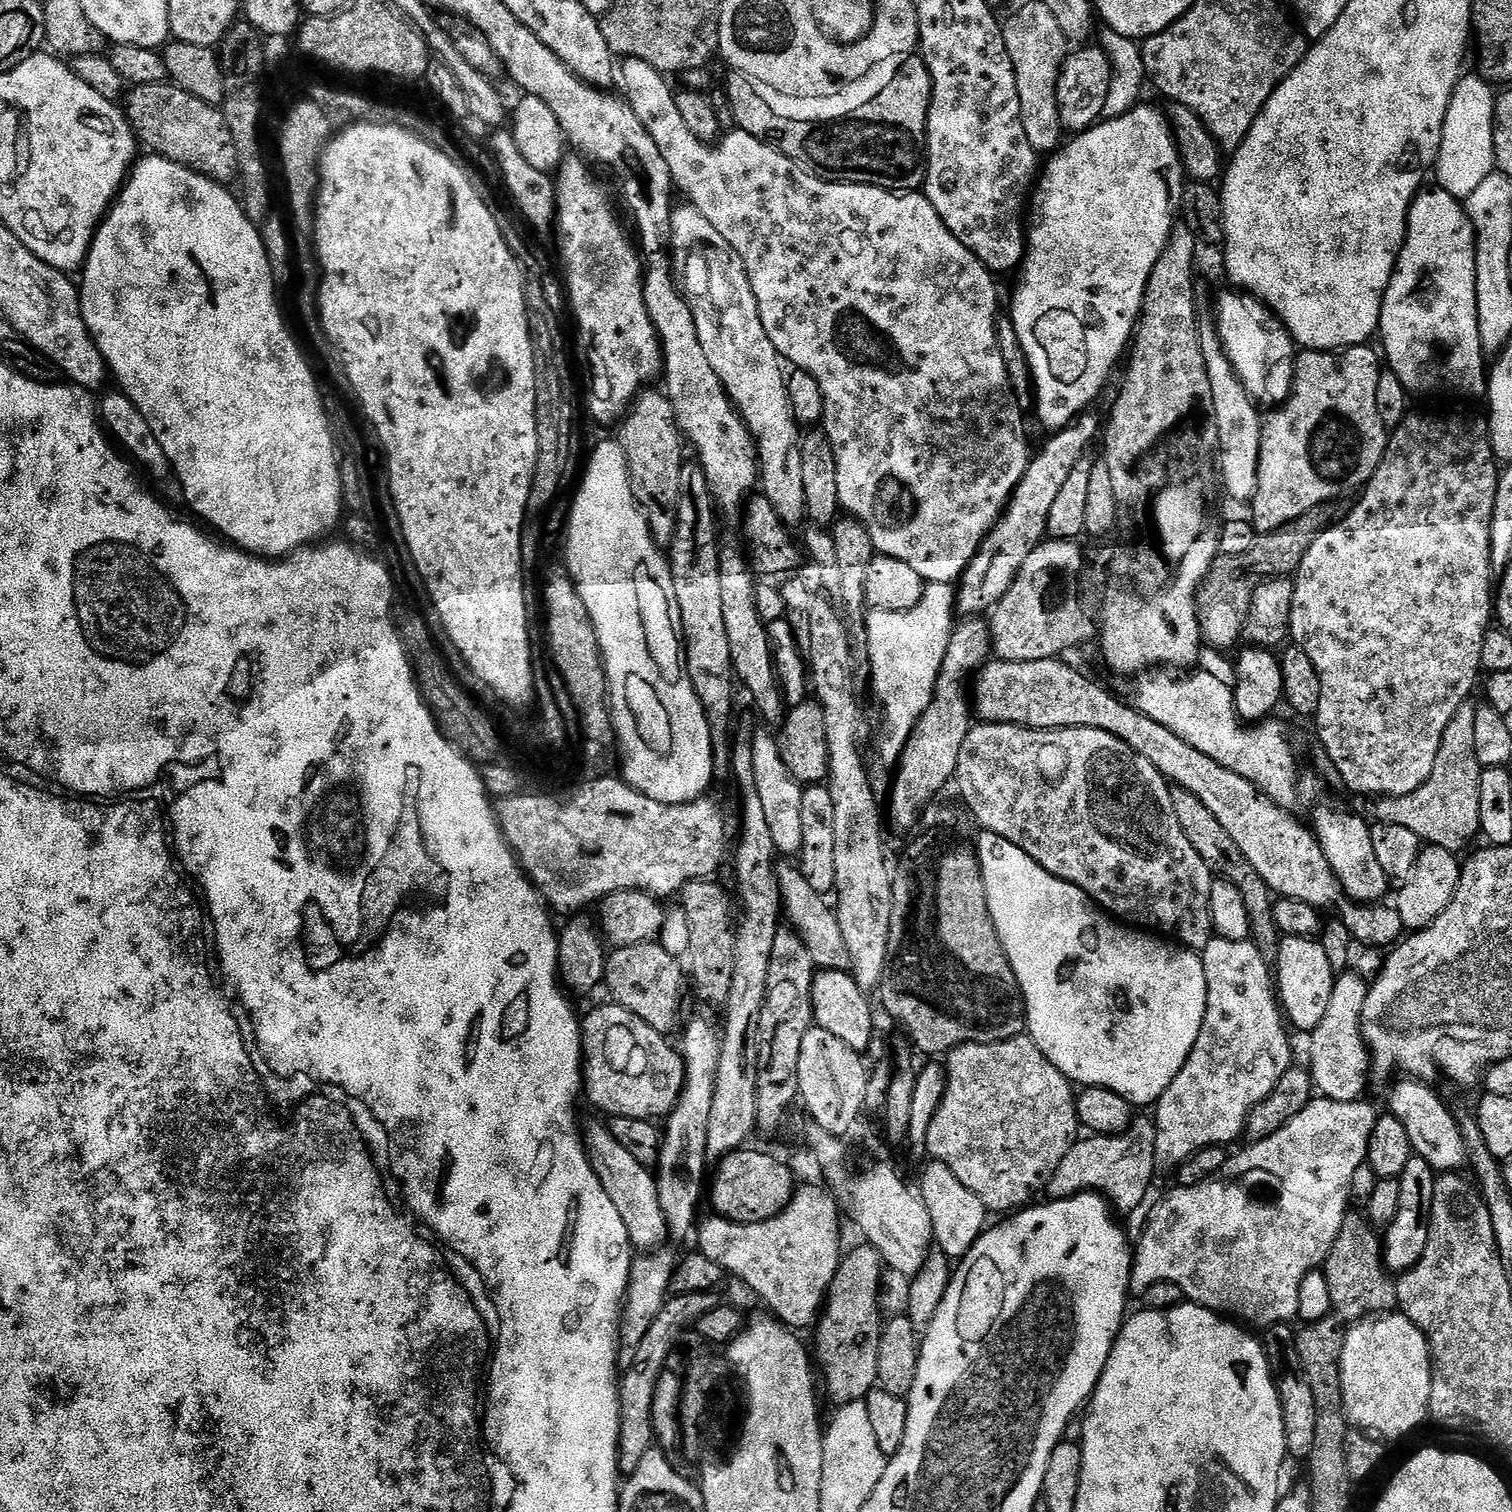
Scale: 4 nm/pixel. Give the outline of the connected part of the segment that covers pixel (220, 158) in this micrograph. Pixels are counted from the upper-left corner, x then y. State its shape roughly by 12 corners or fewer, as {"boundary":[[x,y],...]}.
{"boundary":[[171,82],[127,93],[149,153],[225,186],[234,140],[217,105]]}

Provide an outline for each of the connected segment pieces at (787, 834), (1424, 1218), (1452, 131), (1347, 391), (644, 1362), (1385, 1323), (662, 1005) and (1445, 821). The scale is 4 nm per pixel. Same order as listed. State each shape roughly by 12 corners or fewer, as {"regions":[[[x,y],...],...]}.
{"regions":[[[757,731],[754,779],[777,853],[802,846],[804,788],[775,735]],[[1413,1155],[1400,1205],[1382,1236],[1389,1273],[1409,1272],[1426,1250],[1437,1173]],[[1461,75],[1434,165],[1464,202],[1496,168],[1497,93]],[[1304,350],[1263,417],[1250,519],[1359,493],[1384,457],[1382,356]],[[669,1295],[623,1369],[618,1472],[656,1444],[655,1388],[684,1331],[722,1304]],[[1355,1321],[1340,1363],[1349,1425],[1385,1441],[1429,1419],[1427,1336]],[[663,943],[617,948],[604,984],[618,1006],[672,1034],[686,968]],[[1477,705],[1450,722],[1430,778],[1375,819],[1457,854],[1480,836]]]}

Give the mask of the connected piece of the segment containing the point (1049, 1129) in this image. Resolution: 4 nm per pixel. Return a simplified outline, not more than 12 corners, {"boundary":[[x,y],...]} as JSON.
{"boundary":[[1027,1034],[966,1044],[926,1152],[989,1213],[1047,1189],[1082,1128]]}

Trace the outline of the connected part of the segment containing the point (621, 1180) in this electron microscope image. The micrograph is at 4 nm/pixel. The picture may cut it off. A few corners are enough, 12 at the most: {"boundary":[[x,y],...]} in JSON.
{"boundary":[[603,1123],[585,1127],[590,1166],[633,1249],[669,1239],[649,1165]]}

